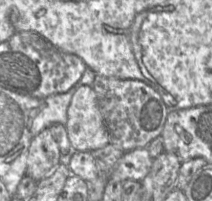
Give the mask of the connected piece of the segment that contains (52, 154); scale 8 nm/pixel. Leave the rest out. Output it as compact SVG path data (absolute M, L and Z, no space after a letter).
M46 128L30 144L26 175L39 182L51 174L63 159L58 143L49 128Z

